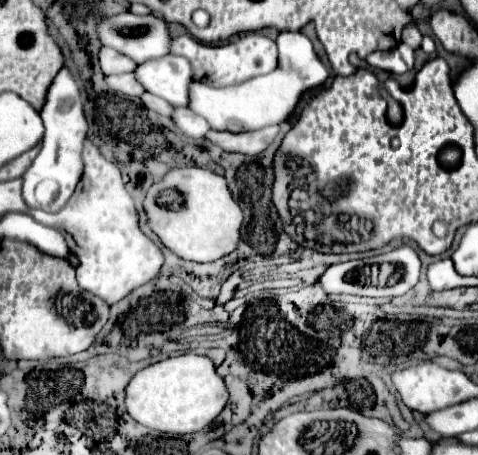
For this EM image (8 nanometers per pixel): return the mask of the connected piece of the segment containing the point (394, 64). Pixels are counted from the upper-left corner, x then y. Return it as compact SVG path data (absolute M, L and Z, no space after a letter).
M392 48L388 52L370 52L366 56L366 62L374 68L382 68L382 70L388 70L388 72L394 72L394 74L402 74L402 72L408 70L406 62L396 52L396 48Z

